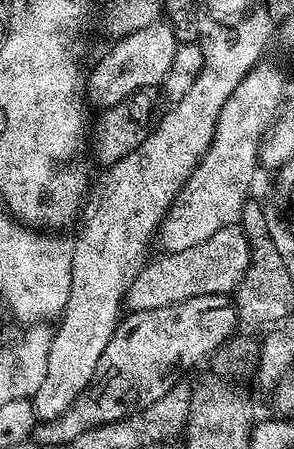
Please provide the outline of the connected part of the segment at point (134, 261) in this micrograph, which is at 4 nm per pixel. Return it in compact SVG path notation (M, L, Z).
M255 16L234 31L202 31L199 43L203 50L203 70L199 70L199 78L195 78L191 91L183 94L183 98L170 107L173 109L161 121L156 121L155 127L141 146L121 161L108 165L104 169L105 177L98 184L96 181L92 185L79 216L82 224L77 232L77 241L74 239L71 244L71 294L60 317L61 325L56 325L51 354L47 354L47 375L31 398L33 415L38 421L61 416L63 410L67 410L67 406L71 406L71 402L75 402L75 398L79 398L79 394L83 394L83 390L91 382L95 366L103 350L107 350L107 342L111 342L113 331L122 319L127 290L131 282L135 282L139 270L143 270L150 259L149 243L154 243L162 218L211 146L215 126L219 122L219 110L223 110L223 105L227 103L227 98L231 98L235 86L239 86L239 82L243 82L243 78L247 78L249 71L266 55L265 47L274 36L275 33L269 29L269 16Z

